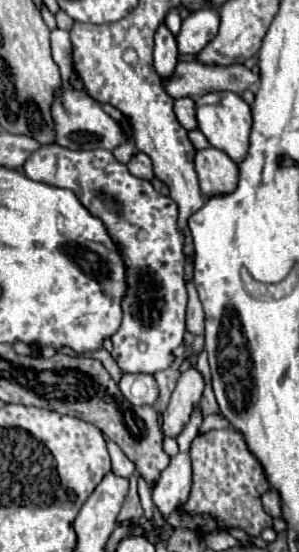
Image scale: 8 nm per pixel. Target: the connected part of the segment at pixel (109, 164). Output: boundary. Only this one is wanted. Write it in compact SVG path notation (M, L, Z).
M56 143L42 145L32 157L24 163L24 173L32 181L48 183L54 187L66 187L76 193L80 203L96 217L104 221L110 237L118 243L124 259L126 259L126 275L128 275L128 293L122 301L124 319L120 331L112 337L114 349L112 357L120 365L122 371L128 373L156 373L174 361L172 351L182 343L184 335L184 313L186 313L186 287L184 287L184 239L186 235L178 229L178 205L170 197L164 197L154 191L150 181L134 177L124 163L120 163L112 151L108 149L92 149L92 151L72 151L64 149Z

